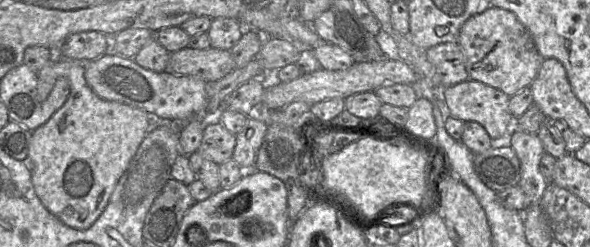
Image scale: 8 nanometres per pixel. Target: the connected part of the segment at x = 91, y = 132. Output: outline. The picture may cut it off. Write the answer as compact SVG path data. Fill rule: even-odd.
M52 51L52 59L36 74L36 98L39 102L48 97L59 77L68 79L70 93L63 106L46 123L32 131L27 156L31 181L37 197L50 213L71 228L85 230L106 208L117 182L152 128L152 117L142 109L100 98L86 82L85 62L63 58L59 51Z

